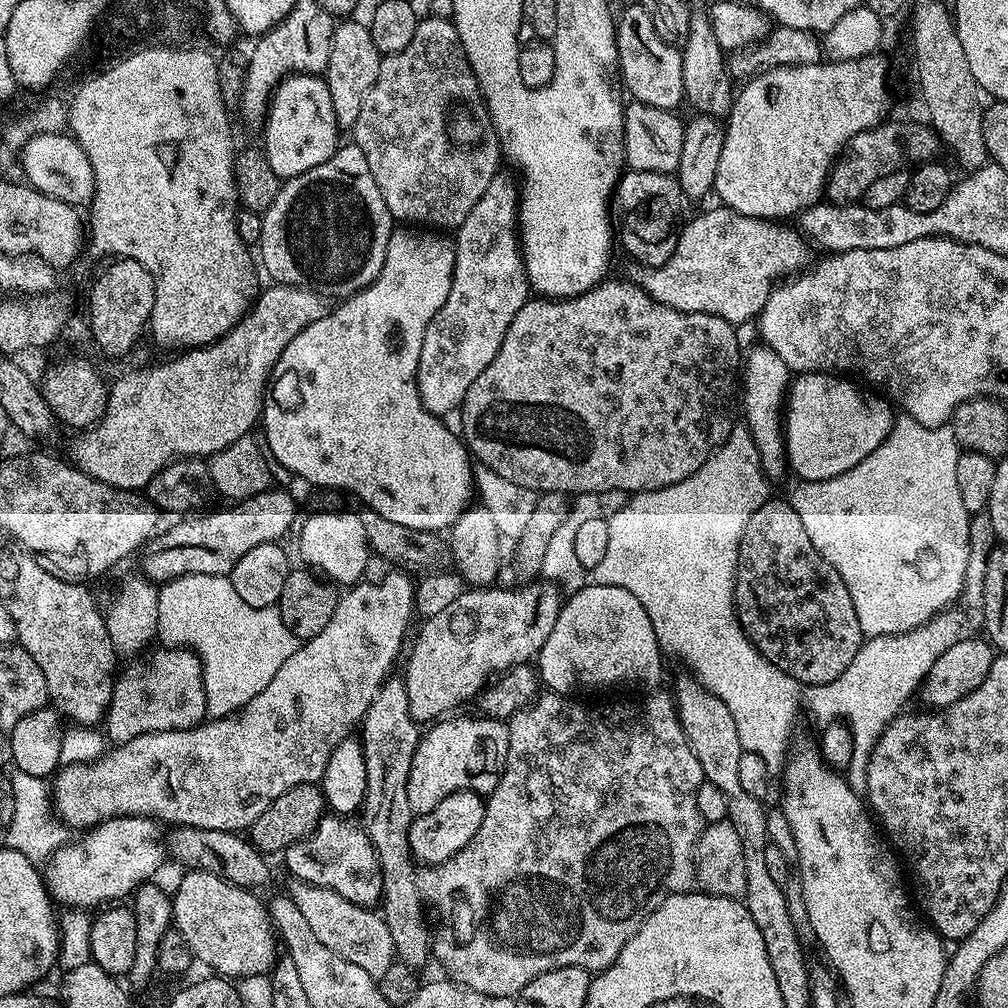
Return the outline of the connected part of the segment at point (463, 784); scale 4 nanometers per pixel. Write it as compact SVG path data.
M483 714L476 716L460 716L457 720L444 718L433 723L432 728L420 737L420 745L416 747L414 762L410 766L410 778L406 782L406 794L410 794L410 806L413 813L419 814L434 810L442 798L455 792L477 792L487 797L498 786L500 776L504 773L508 757L508 726L503 720L494 720Z

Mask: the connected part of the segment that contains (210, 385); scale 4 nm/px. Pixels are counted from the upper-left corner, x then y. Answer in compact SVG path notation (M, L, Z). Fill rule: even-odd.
M273 283L268 287L272 288L266 289L265 292L263 289L253 299L252 307L249 308L248 313L226 335L220 337L219 340L215 340L214 343L205 344L203 348L193 348L185 351L183 354L177 355L180 357L170 364L158 368L148 368L145 372L128 372L121 380L111 381L106 410L98 423L93 424L91 428L81 431L77 435L80 437L72 444L71 463L79 468L81 472L86 473L87 476L94 478L98 482L120 488L123 492L136 492L137 490L147 489L150 478L154 478L154 474L161 472L173 460L209 458L215 455L216 452L226 450L227 447L230 447L232 443L243 436L249 435L253 431L251 428L255 424L257 427L258 421L261 419L264 406L264 390L268 386L268 375L272 372L272 367L276 365L276 360L282 354L282 350L286 350L286 346L290 346L290 342L294 342L294 338L298 338L298 334L302 334L302 330L306 330L306 326L318 322L318 318L326 318L330 311L329 297L320 296L309 288L299 288L298 286L278 283Z

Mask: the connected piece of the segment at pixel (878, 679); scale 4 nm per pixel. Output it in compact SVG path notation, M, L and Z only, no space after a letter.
M988 511L975 513L968 521L968 561L964 567L964 590L955 607L937 616L935 620L927 620L922 626L911 628L909 632L865 639L858 654L854 654L854 662L850 662L850 666L846 666L846 670L842 670L834 682L814 684L807 689L808 708L814 719L821 720L820 724L824 726L833 721L843 721L853 734L853 760L846 771L846 779L853 788L860 790L865 787L869 754L888 723L903 709L900 707L911 696L917 695L926 674L930 674L930 666L934 666L934 662L938 662L939 656L946 654L954 642L976 636L983 629L982 581L986 579L988 555L997 544Z

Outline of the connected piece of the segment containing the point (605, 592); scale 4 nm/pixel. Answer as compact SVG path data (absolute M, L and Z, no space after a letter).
M585 583L560 605L558 622L538 657L541 685L549 692L576 694L579 688L641 684L651 689L664 672L660 643L642 602L622 586Z

